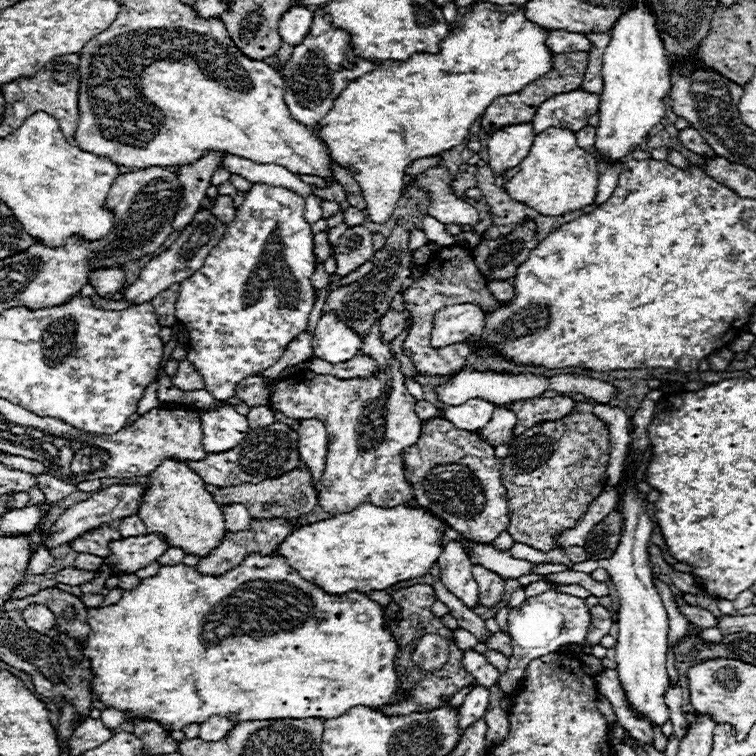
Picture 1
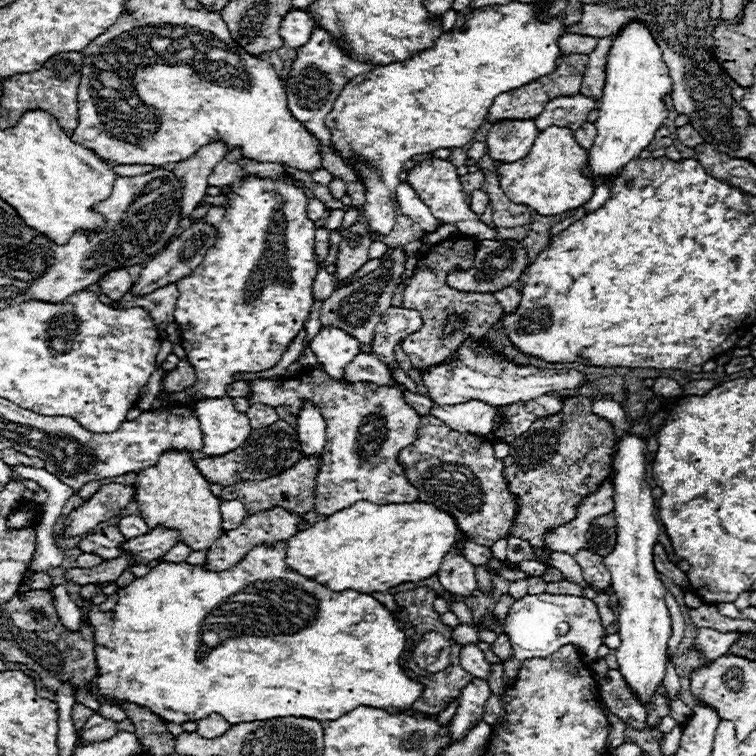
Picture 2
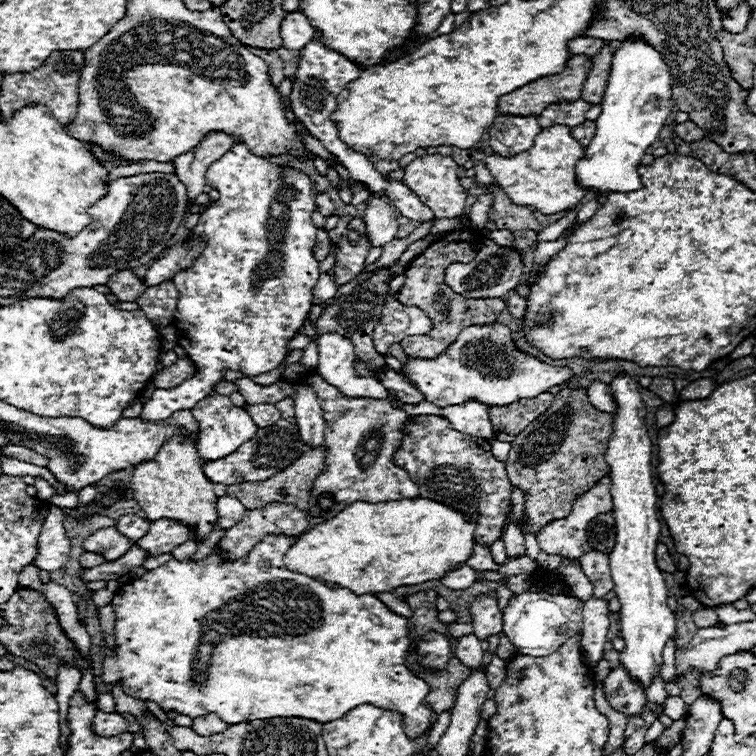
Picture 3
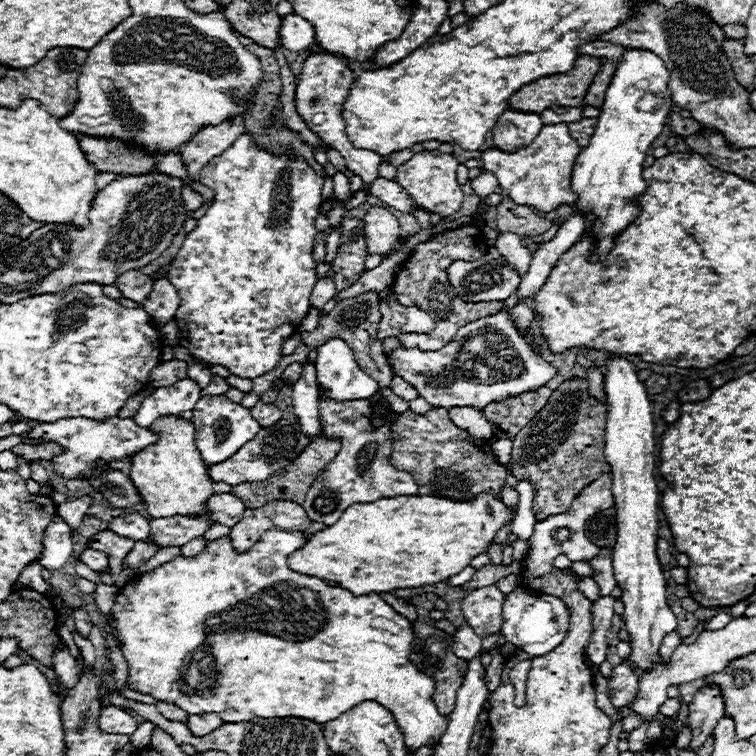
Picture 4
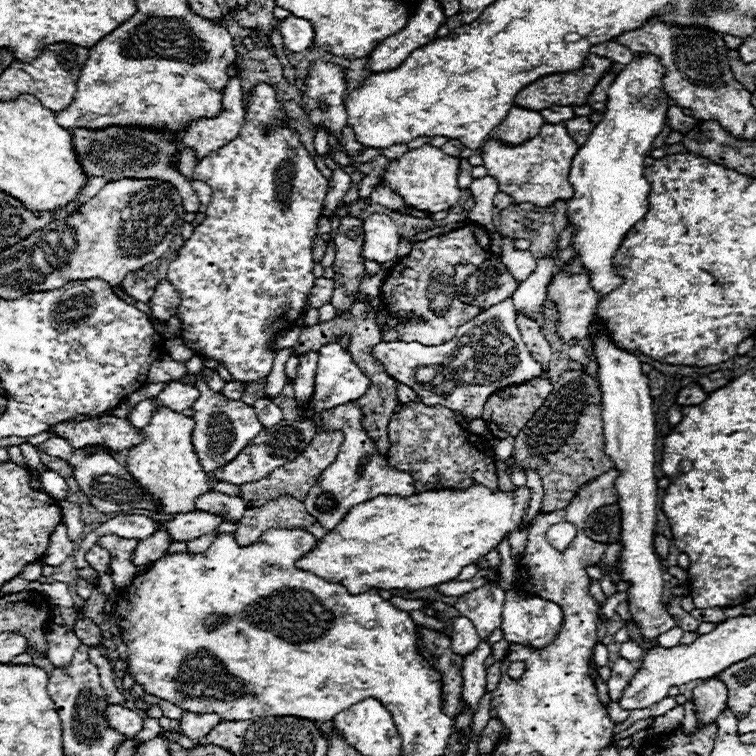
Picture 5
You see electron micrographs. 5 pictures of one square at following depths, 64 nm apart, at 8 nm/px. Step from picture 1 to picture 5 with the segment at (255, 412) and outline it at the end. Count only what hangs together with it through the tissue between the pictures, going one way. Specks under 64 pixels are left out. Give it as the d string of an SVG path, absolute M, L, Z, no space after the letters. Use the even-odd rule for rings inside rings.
M260 398L260 400L254 404L254 408L256 408L256 416L258 416L258 420L264 424L264 428L276 426L278 422L282 422L282 410L280 410L276 404L272 404L272 400Z

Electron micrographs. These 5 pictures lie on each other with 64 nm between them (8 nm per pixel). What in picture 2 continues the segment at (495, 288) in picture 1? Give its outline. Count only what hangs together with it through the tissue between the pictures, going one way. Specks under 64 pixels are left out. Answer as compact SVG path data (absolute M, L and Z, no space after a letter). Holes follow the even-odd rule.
M506 286L506 288L498 290L498 292L494 292L494 296L496 296L496 300L500 300L500 304L502 304L502 308L506 312L514 312L518 302L520 302L520 294L518 294L518 290L514 286Z

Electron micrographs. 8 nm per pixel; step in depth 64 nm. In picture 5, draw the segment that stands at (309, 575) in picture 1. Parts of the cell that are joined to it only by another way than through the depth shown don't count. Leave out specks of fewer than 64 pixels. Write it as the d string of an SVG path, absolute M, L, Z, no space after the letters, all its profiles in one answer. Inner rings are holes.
M472 484L468 490L428 490L412 496L376 496L374 500L356 504L344 520L318 540L316 548L294 564L300 570L308 570L328 582L344 586L352 594L376 590L420 590L454 580L460 570L474 564L484 554L496 548L506 532L514 532L520 524L524 510L530 502L530 488L518 488L514 494L500 490L492 492L480 484Z

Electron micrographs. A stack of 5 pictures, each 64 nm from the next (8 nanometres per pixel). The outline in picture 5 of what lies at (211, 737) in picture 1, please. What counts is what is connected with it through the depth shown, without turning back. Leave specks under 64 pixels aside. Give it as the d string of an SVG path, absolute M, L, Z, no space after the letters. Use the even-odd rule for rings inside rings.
M184 712L180 718L180 726L184 736L198 740L202 736L206 736L216 724L220 724L220 716L216 714L192 714L192 712Z

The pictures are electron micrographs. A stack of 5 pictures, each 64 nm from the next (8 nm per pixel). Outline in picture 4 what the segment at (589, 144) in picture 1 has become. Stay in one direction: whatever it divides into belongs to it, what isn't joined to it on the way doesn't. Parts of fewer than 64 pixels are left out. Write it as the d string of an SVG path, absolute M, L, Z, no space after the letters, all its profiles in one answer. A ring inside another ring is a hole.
M584 118L584 120L580 120L580 122L572 122L572 124L568 124L568 128L570 128L570 136L572 136L580 146L586 146L588 140L592 138L592 134L594 134L596 122L598 122L596 118Z

